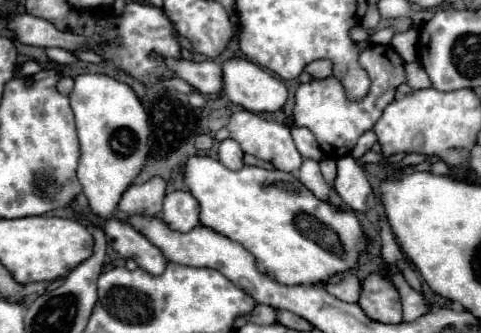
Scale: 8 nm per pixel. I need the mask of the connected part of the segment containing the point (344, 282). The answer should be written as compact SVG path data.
M345 273L341 277L341 281L327 285L327 289L331 295L335 295L337 299L343 299L347 303L357 303L357 299L359 299L359 279L355 273Z

